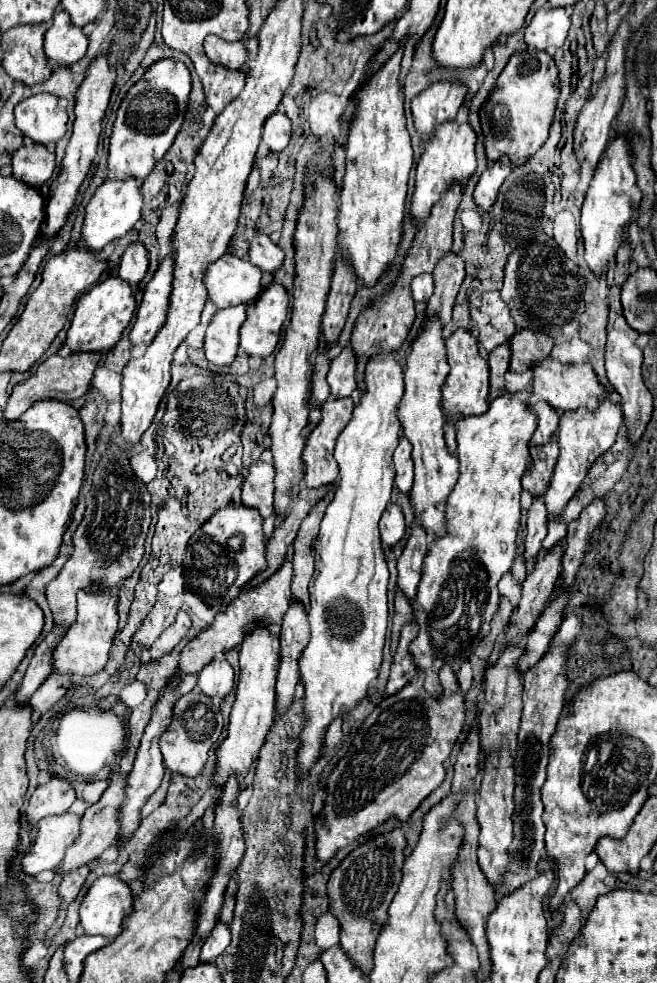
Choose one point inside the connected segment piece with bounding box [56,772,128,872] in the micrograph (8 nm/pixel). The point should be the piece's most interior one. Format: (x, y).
(101, 822)

